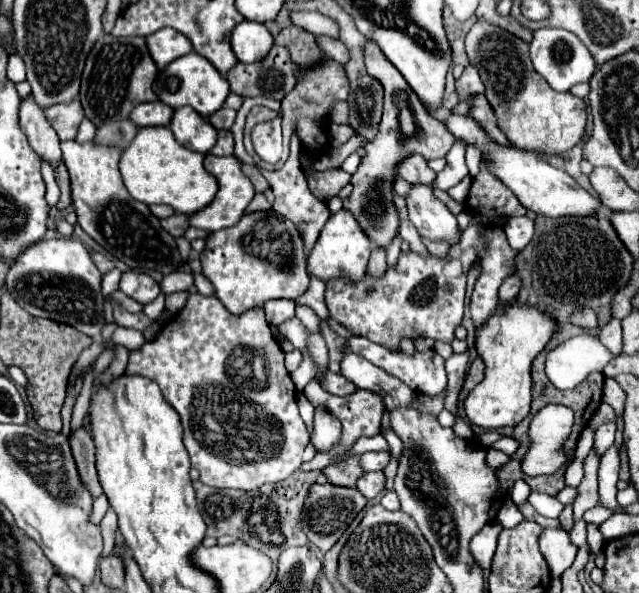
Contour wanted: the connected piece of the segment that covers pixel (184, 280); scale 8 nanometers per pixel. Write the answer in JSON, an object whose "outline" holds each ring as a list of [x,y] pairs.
{"outline":[[[172,272],[168,276],[162,278],[160,282],[160,290],[162,294],[172,294],[172,292],[180,292],[180,290],[188,290],[194,284],[192,276],[188,272]]]}

